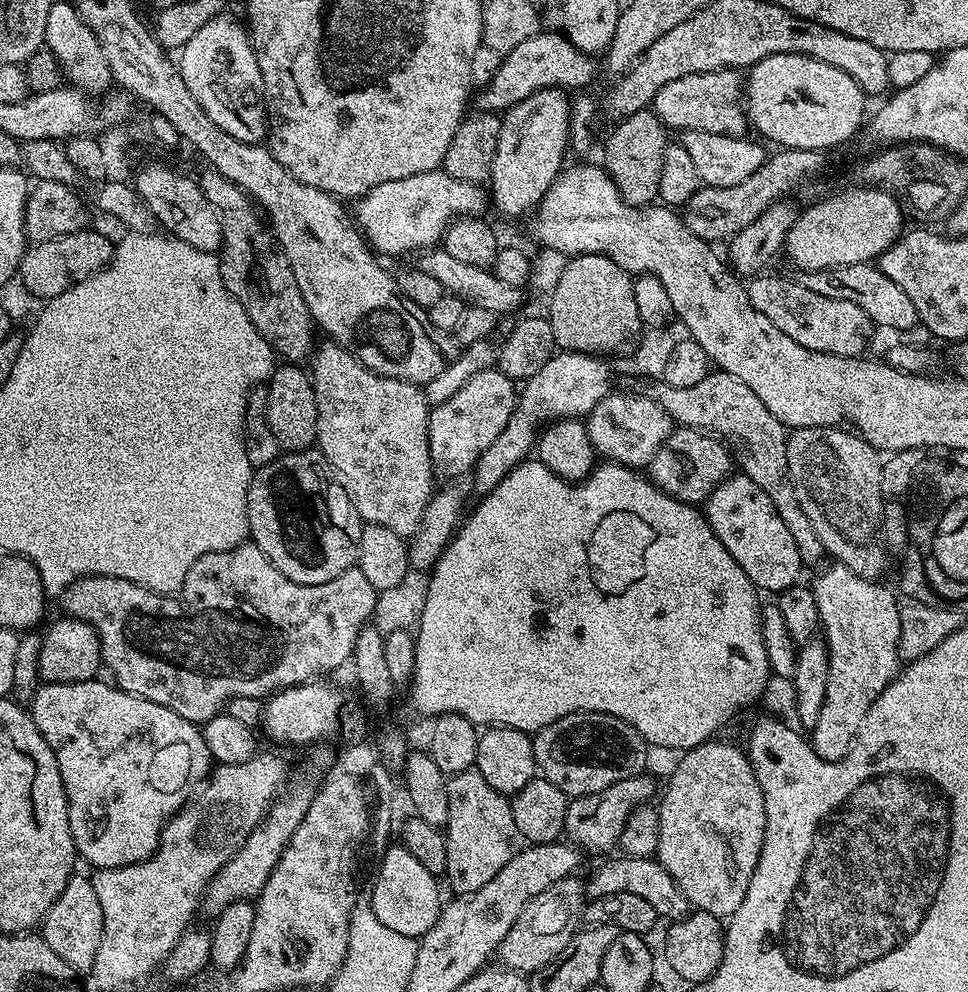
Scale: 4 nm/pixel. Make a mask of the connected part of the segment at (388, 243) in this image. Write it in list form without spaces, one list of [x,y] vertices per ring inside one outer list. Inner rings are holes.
[[[443,170],[414,174],[410,178],[382,182],[382,186],[376,186],[365,196],[359,197],[355,201],[354,220],[362,229],[367,243],[377,253],[404,256],[419,248],[428,250],[439,245],[453,220],[462,216],[480,216],[483,208],[487,209],[490,204],[489,193],[482,189],[480,184],[450,178],[450,174]]]

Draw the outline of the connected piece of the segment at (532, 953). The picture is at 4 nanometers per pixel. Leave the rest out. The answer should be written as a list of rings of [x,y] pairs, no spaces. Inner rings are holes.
[[[571,875],[564,880],[554,882],[554,886],[546,886],[546,890],[542,890],[542,894],[538,894],[534,898],[530,898],[530,902],[526,902],[522,914],[514,922],[514,926],[510,926],[506,938],[502,938],[500,943],[498,960],[500,956],[499,963],[503,967],[512,968],[515,972],[531,974],[542,966],[546,966],[546,962],[554,962],[554,958],[558,958],[558,954],[564,949],[566,942],[570,942],[570,938],[576,935],[582,924],[586,903],[586,884],[583,879],[581,881],[576,879],[575,875]]]

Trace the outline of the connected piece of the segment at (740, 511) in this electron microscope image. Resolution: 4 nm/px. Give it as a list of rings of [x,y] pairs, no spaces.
[[[729,474],[708,495],[702,511],[722,546],[730,550],[730,558],[746,570],[746,578],[750,578],[753,588],[761,593],[779,594],[793,588],[801,579],[798,546],[794,546],[794,538],[790,538],[790,530],[786,530],[786,522],[782,522],[778,510],[774,510],[774,502],[766,498],[766,490],[762,490],[758,482],[743,474]]]

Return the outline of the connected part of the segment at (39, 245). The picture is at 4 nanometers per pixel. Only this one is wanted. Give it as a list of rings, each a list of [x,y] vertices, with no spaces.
[[[81,230],[74,234],[66,234],[62,238],[41,240],[25,247],[18,273],[23,291],[27,293],[31,288],[60,288],[65,292],[78,282],[102,271],[112,260],[114,240],[100,232],[88,231]]]

